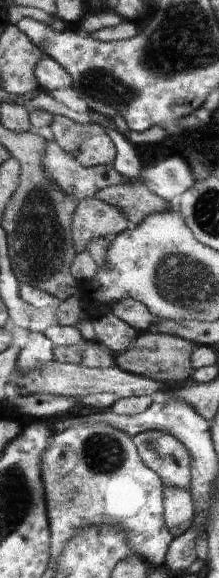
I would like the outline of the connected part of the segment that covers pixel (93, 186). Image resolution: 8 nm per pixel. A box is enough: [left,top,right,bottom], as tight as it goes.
[40,127,126,202]

